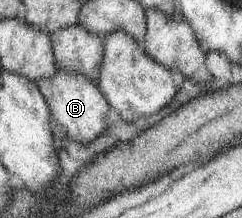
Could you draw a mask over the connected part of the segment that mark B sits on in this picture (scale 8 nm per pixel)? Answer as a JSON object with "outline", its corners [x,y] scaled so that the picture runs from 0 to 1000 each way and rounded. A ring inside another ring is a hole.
{"outline":[[[236,317],[211,362],[194,362],[194,353],[161,362],[149,390],[186,450],[219,546],[269,592],[269,610],[293,647],[310,647],[310,656],[393,647],[450,583],[455,482],[397,381],[368,372],[351,344],[277,335],[260,317]]]}

